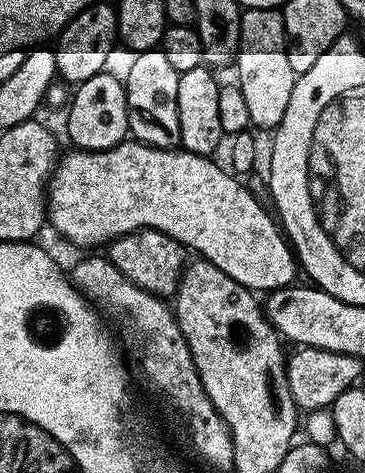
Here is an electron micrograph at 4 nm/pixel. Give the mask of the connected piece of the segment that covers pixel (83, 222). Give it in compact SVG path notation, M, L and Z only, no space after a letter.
M128 138L123 144L115 144L105 152L72 150L65 160L63 157L50 184L46 216L70 243L88 248L84 250L99 249L96 248L99 244L107 246L119 236L137 232L140 228L153 228L174 238L185 249L192 251L193 248L197 257L209 260L256 294L287 288L298 273L297 257L273 213L268 213L252 197L251 190L243 188L235 179L239 180L231 171L223 172L208 156L170 148L151 148L148 144Z

